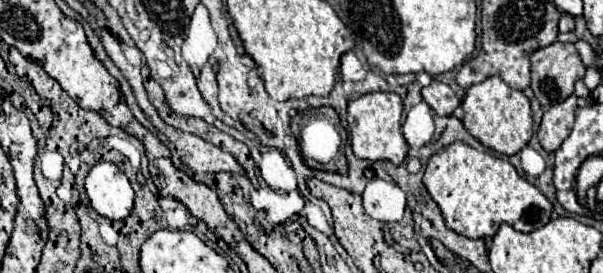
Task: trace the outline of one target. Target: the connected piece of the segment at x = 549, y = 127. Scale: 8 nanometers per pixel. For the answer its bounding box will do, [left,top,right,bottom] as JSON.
[536,95,576,151]

